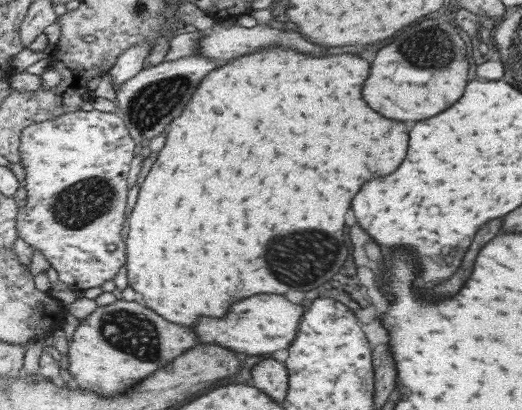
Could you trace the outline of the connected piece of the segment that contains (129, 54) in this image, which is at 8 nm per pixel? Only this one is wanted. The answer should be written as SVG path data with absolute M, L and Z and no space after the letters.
M142 42L127 49L127 52L116 62L109 72L115 93L119 92L122 89L121 85L125 85L131 77L135 77L143 71L150 50L151 45L148 42Z

